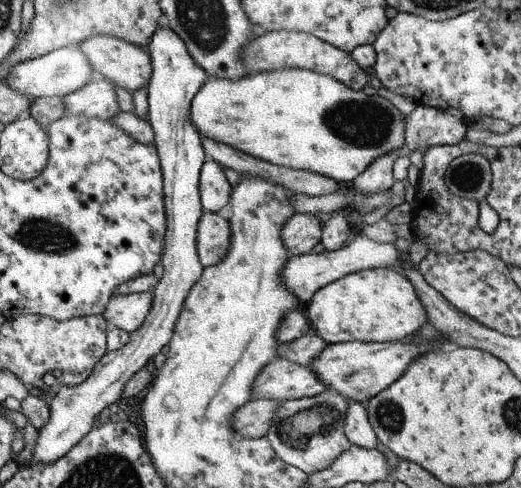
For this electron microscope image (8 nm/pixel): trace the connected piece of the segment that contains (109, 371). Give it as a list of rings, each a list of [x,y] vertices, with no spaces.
[[[159,26],[153,31],[145,44],[149,55],[151,72],[147,81],[147,115],[146,120],[150,124],[153,133],[152,145],[156,148],[159,166],[162,172],[163,204],[165,211],[165,234],[163,237],[163,248],[160,256],[163,272],[156,285],[151,289],[152,301],[145,320],[129,333],[128,341],[117,350],[106,351],[86,379],[75,386],[58,385],[47,392],[49,404],[49,418],[47,422],[37,431],[36,443],[29,462],[20,466],[27,466],[32,462],[49,464],[62,457],[79,439],[82,439],[90,430],[97,419],[98,413],[110,403],[117,403],[121,398],[125,383],[139,370],[149,367],[154,355],[166,345],[171,338],[174,324],[182,309],[184,300],[190,288],[201,276],[203,265],[199,262],[195,248],[195,235],[197,232],[197,221],[202,215],[199,198],[198,184],[201,165],[208,158],[201,146],[198,133],[189,120],[189,105],[193,95],[198,88],[207,80],[206,72],[191,59],[184,42],[168,26]]]

